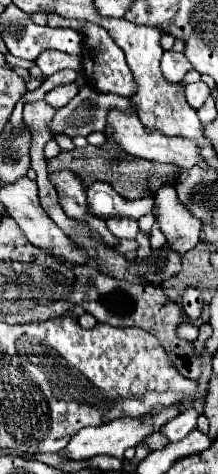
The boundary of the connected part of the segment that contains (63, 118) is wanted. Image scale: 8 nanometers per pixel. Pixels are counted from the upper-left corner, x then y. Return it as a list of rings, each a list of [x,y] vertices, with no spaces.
[[[84,86],[76,98],[70,100],[64,108],[60,108],[52,122],[50,132],[52,136],[66,134],[74,136],[88,136],[90,132],[102,132],[106,126],[106,114],[118,108],[120,112],[136,112],[130,106],[130,100],[118,94],[98,94],[92,86]]]

